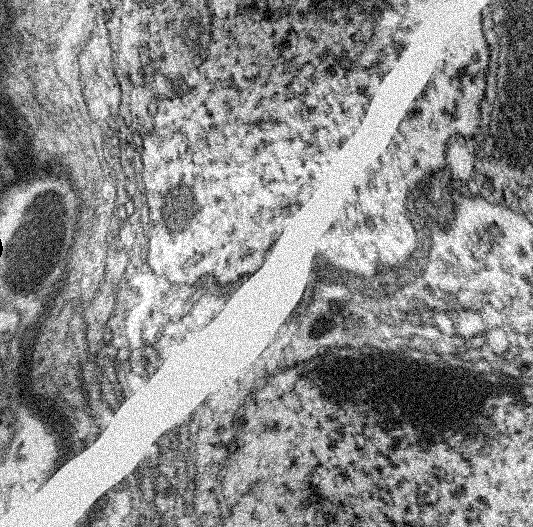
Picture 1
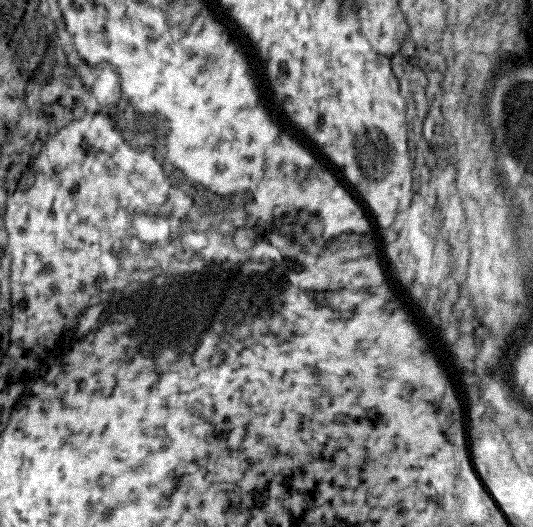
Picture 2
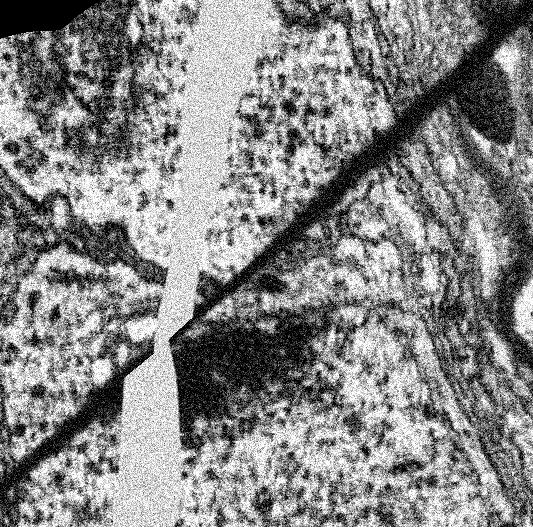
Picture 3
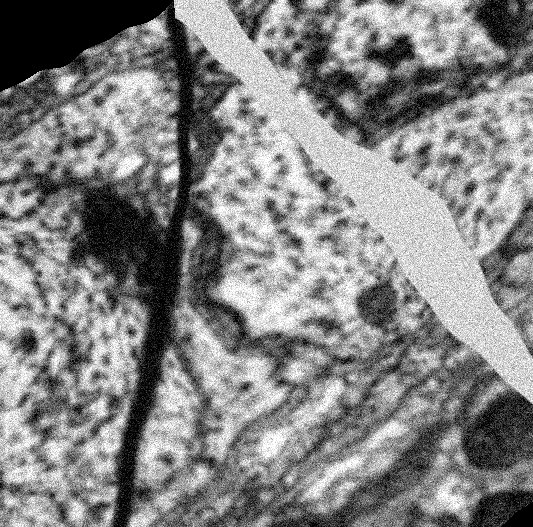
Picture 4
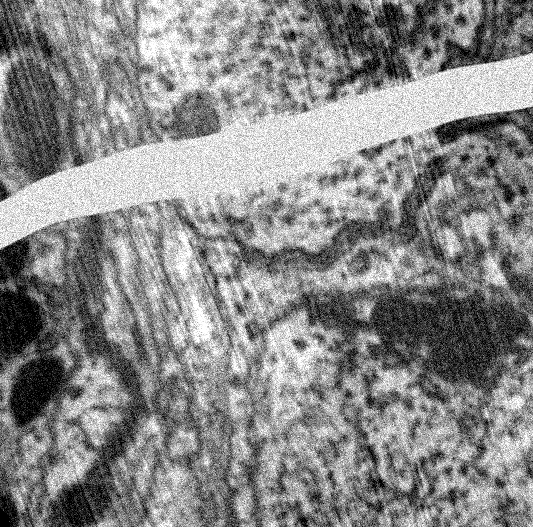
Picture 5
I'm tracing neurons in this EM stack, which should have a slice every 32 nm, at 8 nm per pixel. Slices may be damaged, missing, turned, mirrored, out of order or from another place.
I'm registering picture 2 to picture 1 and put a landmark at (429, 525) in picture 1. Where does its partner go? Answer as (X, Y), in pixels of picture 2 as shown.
(206, 434)

